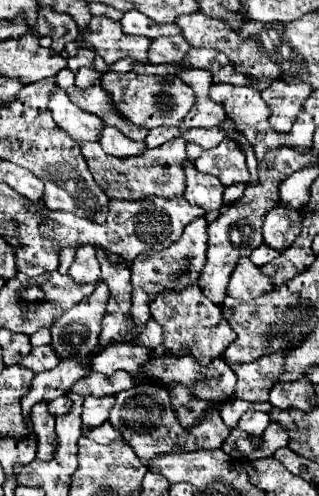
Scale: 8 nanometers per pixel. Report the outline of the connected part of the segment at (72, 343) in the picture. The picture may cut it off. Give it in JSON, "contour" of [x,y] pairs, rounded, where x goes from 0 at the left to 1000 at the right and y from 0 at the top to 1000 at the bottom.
{"contour":[[[307,567],[307,583],[295,583],[295,591],[257,607],[257,615],[232,615],[232,623],[213,623],[207,631],[194,631],[182,639],[182,647],[169,647],[169,655],[157,659],[163,671],[163,692],[157,700],[182,712],[188,728],[245,728],[251,736],[270,736],[276,720],[301,708],[307,700],[307,671],[313,671],[313,643],[326,635],[332,623],[332,607],[345,599],[339,575],[326,567]]]}

